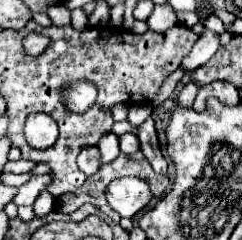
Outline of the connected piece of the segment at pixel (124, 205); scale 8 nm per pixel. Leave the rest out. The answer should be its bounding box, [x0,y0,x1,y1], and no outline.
[105,177,153,217]

